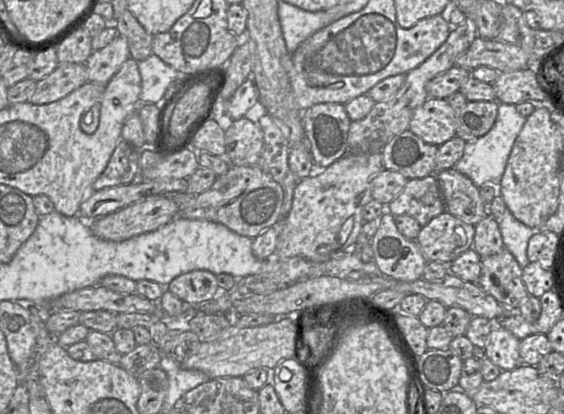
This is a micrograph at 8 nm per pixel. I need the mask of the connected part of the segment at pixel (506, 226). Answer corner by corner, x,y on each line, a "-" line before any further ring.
506,210
503,219
498,224
504,247
511,252
523,269
530,263
527,257
528,242
537,230
517,220
509,210

